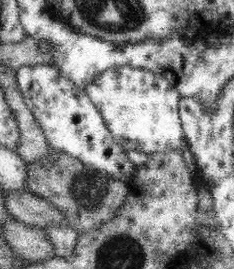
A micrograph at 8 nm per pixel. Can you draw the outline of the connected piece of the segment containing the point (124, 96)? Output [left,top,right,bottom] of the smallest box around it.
[85,65,185,153]

